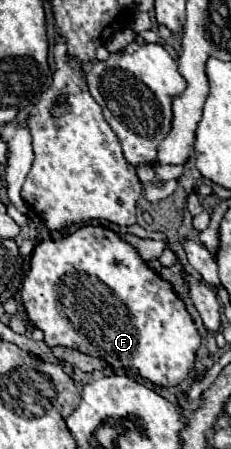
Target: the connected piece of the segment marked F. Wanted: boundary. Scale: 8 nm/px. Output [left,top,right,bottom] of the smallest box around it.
[21,225,201,387]

